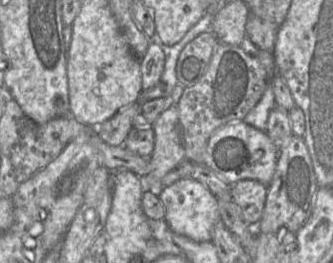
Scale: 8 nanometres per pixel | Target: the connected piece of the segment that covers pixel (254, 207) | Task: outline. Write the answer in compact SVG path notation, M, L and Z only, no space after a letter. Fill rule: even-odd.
M242 180L232 186L233 201L241 208L244 220L250 226L257 226L262 218L268 186L257 180Z

